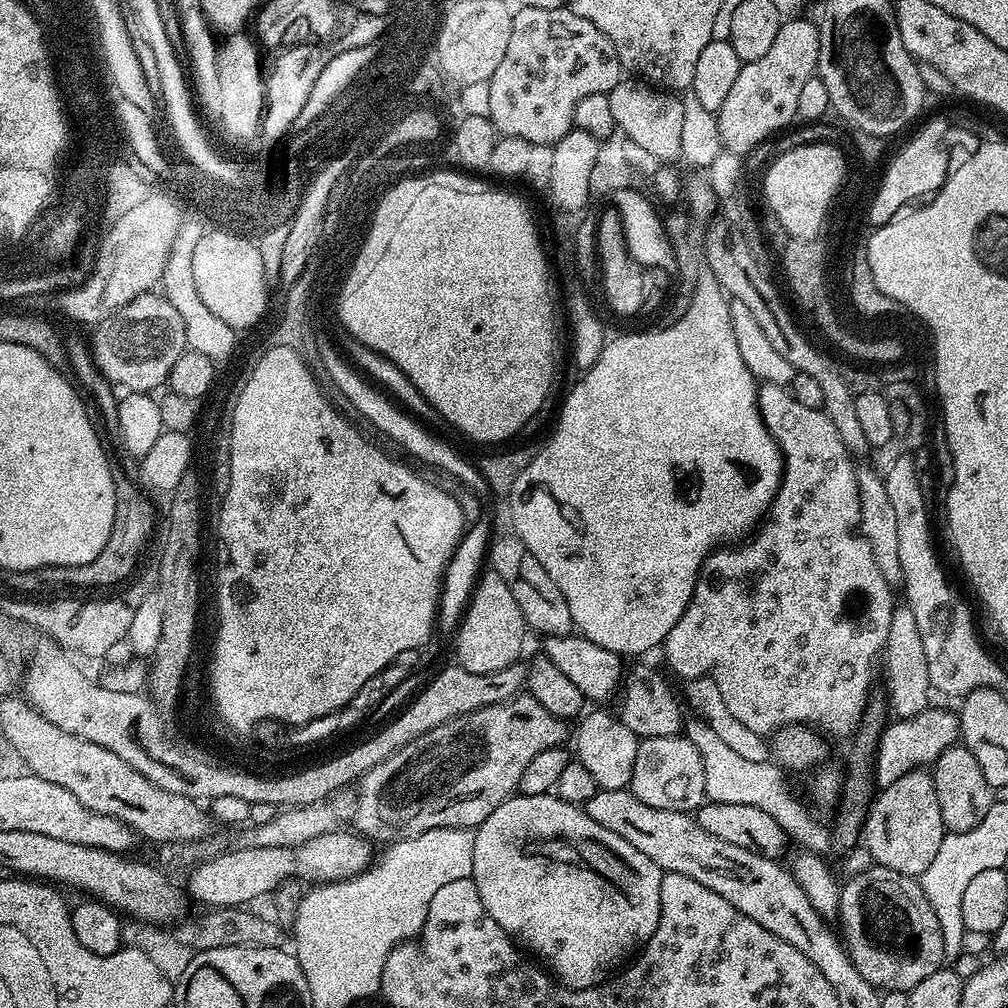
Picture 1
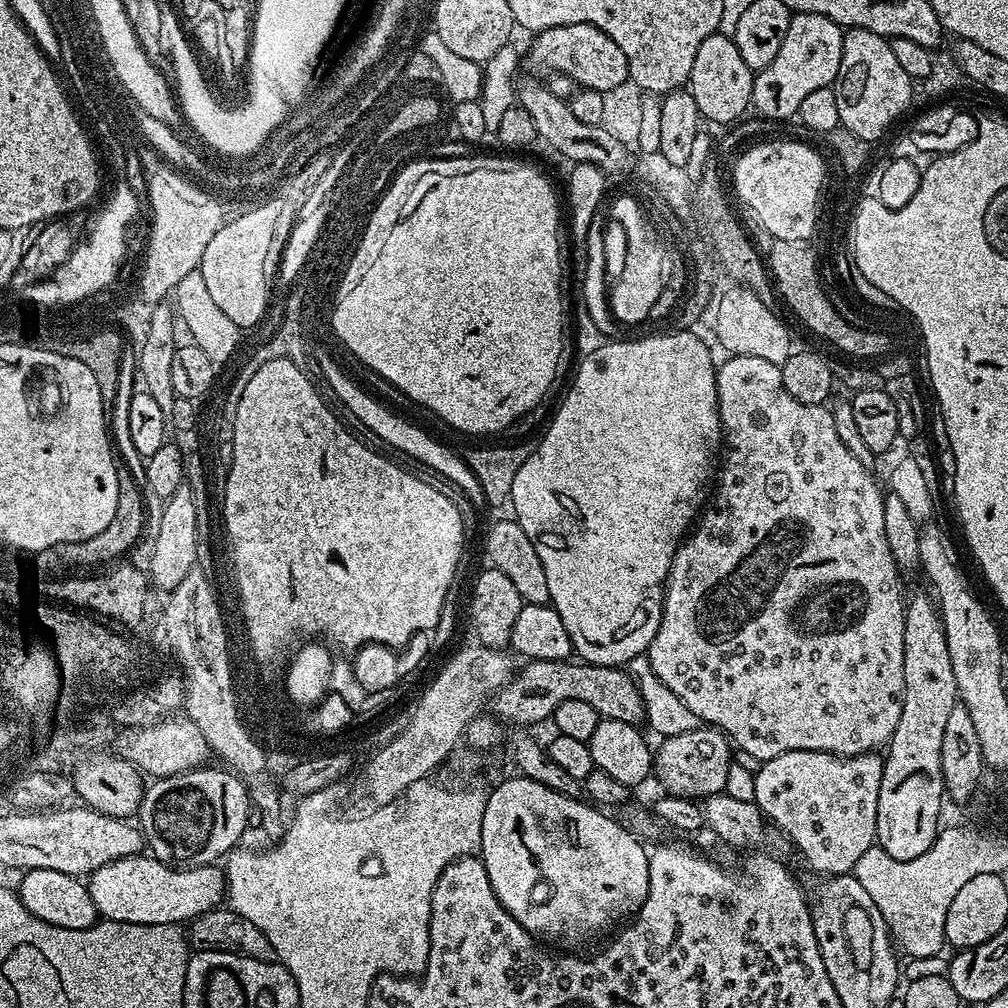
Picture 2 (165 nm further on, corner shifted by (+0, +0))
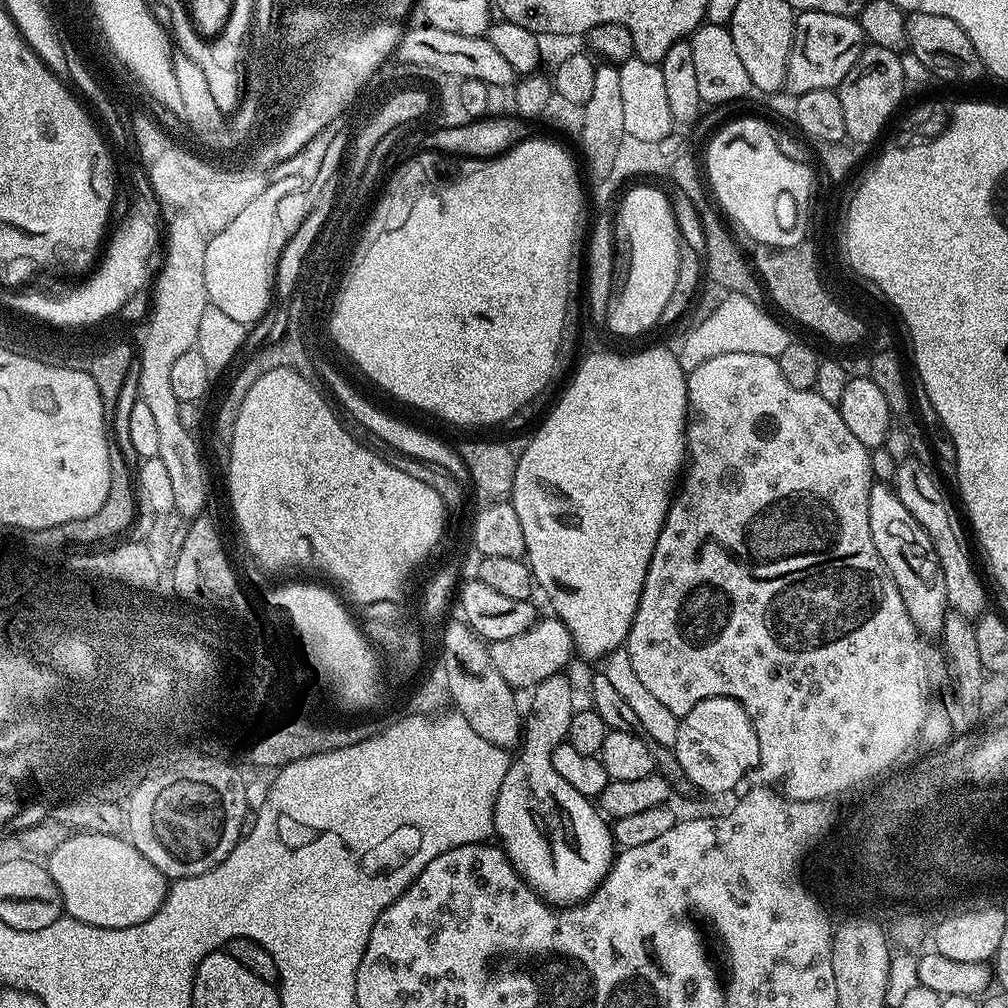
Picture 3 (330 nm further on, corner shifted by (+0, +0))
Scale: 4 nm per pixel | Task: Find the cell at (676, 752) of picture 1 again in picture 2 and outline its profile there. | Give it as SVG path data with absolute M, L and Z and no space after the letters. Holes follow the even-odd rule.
M701 726L686 730L682 734L663 737L654 752L654 776L660 779L663 791L669 796L703 798L725 791L730 784L730 773L734 768L734 748L727 736L719 728Z

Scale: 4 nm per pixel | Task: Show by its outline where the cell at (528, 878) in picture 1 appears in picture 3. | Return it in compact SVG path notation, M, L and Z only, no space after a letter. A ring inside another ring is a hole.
M561 674L558 676L551 676L546 678L542 683L535 685L532 696L532 713L526 716L523 721L523 735L522 743L519 745L518 751L515 753L514 759L509 763L506 772L506 778L502 780L502 790L498 792L498 802L496 803L496 810L494 812L494 822L496 823L495 835L500 836L499 843L504 849L504 853L508 856L508 861L516 868L516 872L522 877L531 888L539 894L539 896L547 900L553 906L571 906L573 904L581 904L584 900L592 895L592 892L604 881L608 871L612 868L614 859L614 841L612 838L612 829L609 821L602 815L599 807L589 797L578 794L578 790L574 790L574 786L570 786L570 782L565 782L558 775L558 770L554 770L552 765L552 755L559 744L565 743L568 738L568 727L570 726L570 718L578 711L578 703L576 704L576 696L572 693L572 684L567 680L567 675Z

